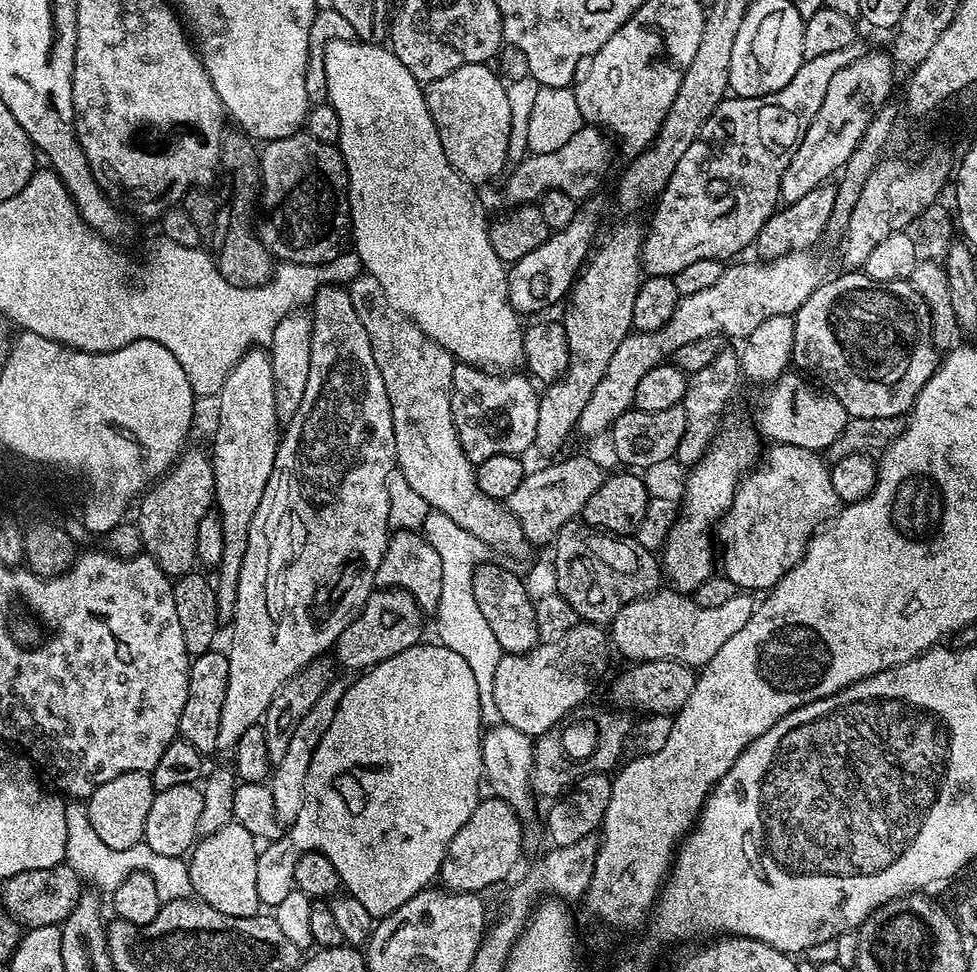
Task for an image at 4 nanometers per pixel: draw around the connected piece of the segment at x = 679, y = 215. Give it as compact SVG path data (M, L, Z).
M854 43L830 54L818 54L818 58L807 58L794 78L776 93L754 98L733 95L716 107L714 114L710 114L702 126L698 138L690 142L690 150L682 154L670 182L655 201L652 232L650 228L640 250L642 268L648 276L675 277L678 270L702 262L702 258L728 262L736 258L731 256L738 255L747 244L749 247L755 241L762 226L781 203L782 174L786 166L790 166L790 158L794 158L810 122L814 122L814 114L818 114L818 106L822 106L831 78L862 55L860 47L859 43Z

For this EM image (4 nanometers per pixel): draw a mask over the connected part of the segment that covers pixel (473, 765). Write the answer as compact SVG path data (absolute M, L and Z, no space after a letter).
M421 642L386 658L381 664L373 664L356 681L348 684L346 694L334 714L334 722L330 722L330 730L322 734L322 742L318 742L318 750L314 750L314 758L310 758L310 770L306 770L306 790L302 798L302 810L298 810L298 818L290 828L294 832L294 846L308 848L311 852L326 854L330 858L330 866L338 874L343 891L347 895L358 898L374 920L384 919L398 906L410 902L419 892L425 891L439 877L442 862L450 854L450 842L466 826L470 814L474 814L476 805L482 799L482 777L484 763L480 738L482 721L480 718L480 703L478 702L478 682L474 682L474 673L462 654L447 648L445 644Z

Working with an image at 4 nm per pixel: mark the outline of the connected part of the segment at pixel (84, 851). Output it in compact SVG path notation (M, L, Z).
M65 803L64 813L66 814L66 854L64 859L68 867L73 868L80 875L81 881L93 880L97 884L95 887L101 893L110 894L119 884L124 883L124 879L131 872L145 872L154 882L161 901L183 900L193 891L187 859L166 854L154 854L154 850L150 850L150 846L146 846L143 842L126 850L110 850L110 846L106 846L106 842L102 842L102 838L98 838L98 834L94 834L94 830L90 826L87 803Z

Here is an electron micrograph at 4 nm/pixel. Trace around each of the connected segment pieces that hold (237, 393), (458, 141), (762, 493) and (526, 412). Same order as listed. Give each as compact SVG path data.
M256 346L245 352L244 357L230 370L218 397L220 417L216 420L216 437L210 447L214 470L214 508L222 522L222 558L215 569L214 587L218 614L221 621L231 621L236 609L238 578L242 574L242 558L246 556L246 538L254 510L262 502L262 490L270 482L274 470L276 445L282 432L282 421L276 414L274 402L274 370L271 355Z
M463 64L458 70L450 70L446 78L433 80L424 94L450 166L476 186L494 179L500 171L503 173L508 164L511 114L507 87L505 81L490 69L488 64Z
M773 443L771 447L737 484L732 505L718 524L718 544L719 547L720 544L724 547L722 572L740 590L773 588L804 557L804 551L808 549L808 544L818 529L827 524L842 507L842 502L834 490L831 467L819 451L789 444Z
M457 363L453 367L452 417L462 450L474 466L486 462L486 458L494 458L494 454L520 456L534 445L534 430L538 430L540 392L527 375L524 375L525 377L516 375L520 374L497 374L491 370L475 368L473 364Z

